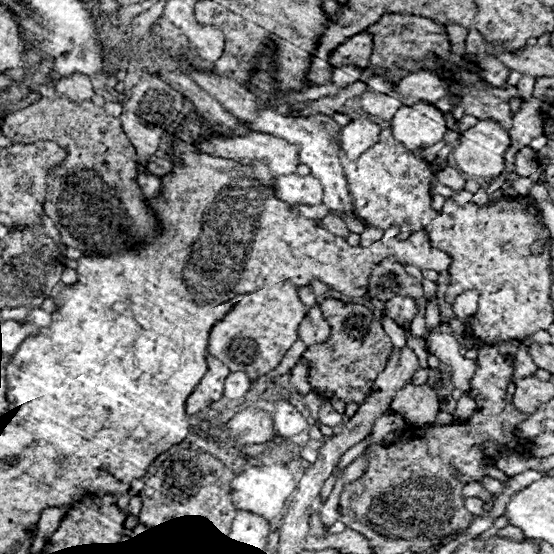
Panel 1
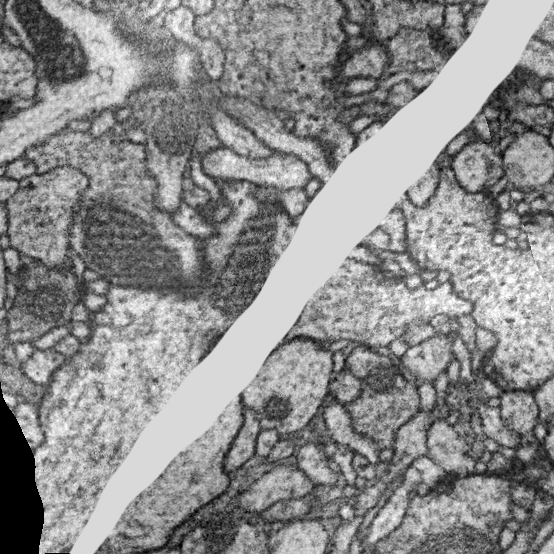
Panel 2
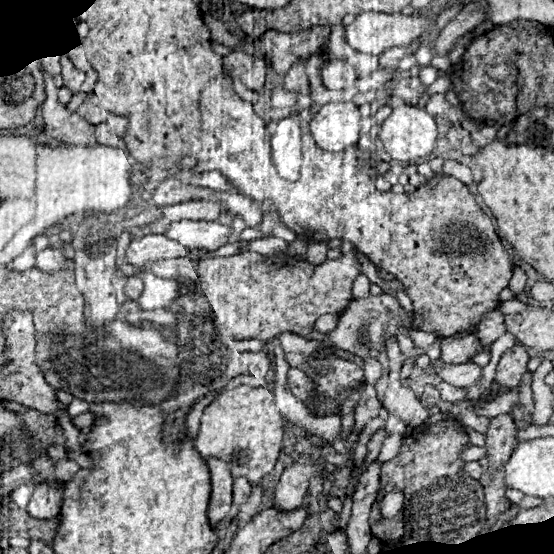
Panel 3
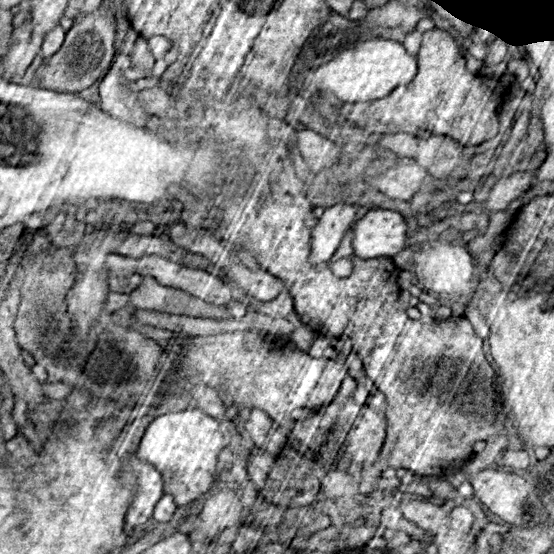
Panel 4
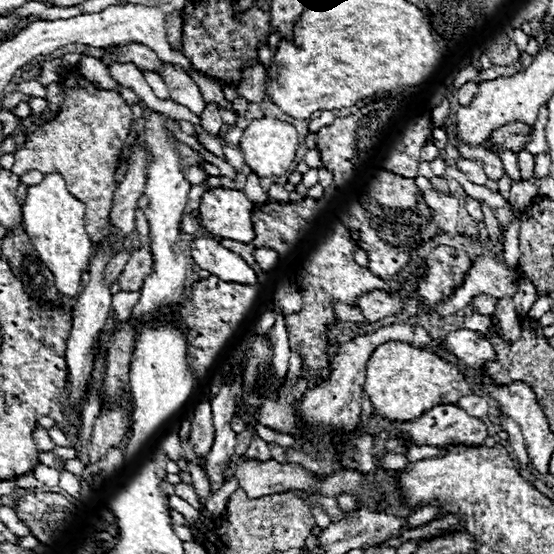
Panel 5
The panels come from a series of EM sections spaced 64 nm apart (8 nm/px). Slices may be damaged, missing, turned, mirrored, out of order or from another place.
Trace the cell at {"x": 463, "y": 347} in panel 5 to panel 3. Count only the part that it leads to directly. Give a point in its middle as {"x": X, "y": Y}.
{"x": 295, "y": 481}

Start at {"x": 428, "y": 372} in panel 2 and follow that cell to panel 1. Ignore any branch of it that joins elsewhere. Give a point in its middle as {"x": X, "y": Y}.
{"x": 403, "y": 309}

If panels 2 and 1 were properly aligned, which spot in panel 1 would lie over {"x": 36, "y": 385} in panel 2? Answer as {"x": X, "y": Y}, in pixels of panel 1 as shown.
{"x": 7, "y": 357}

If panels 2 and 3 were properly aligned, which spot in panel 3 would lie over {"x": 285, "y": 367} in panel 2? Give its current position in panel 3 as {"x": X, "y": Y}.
{"x": 237, "y": 413}

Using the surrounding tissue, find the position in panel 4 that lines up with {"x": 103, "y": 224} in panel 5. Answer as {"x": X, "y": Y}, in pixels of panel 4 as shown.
{"x": 367, "y": 116}

